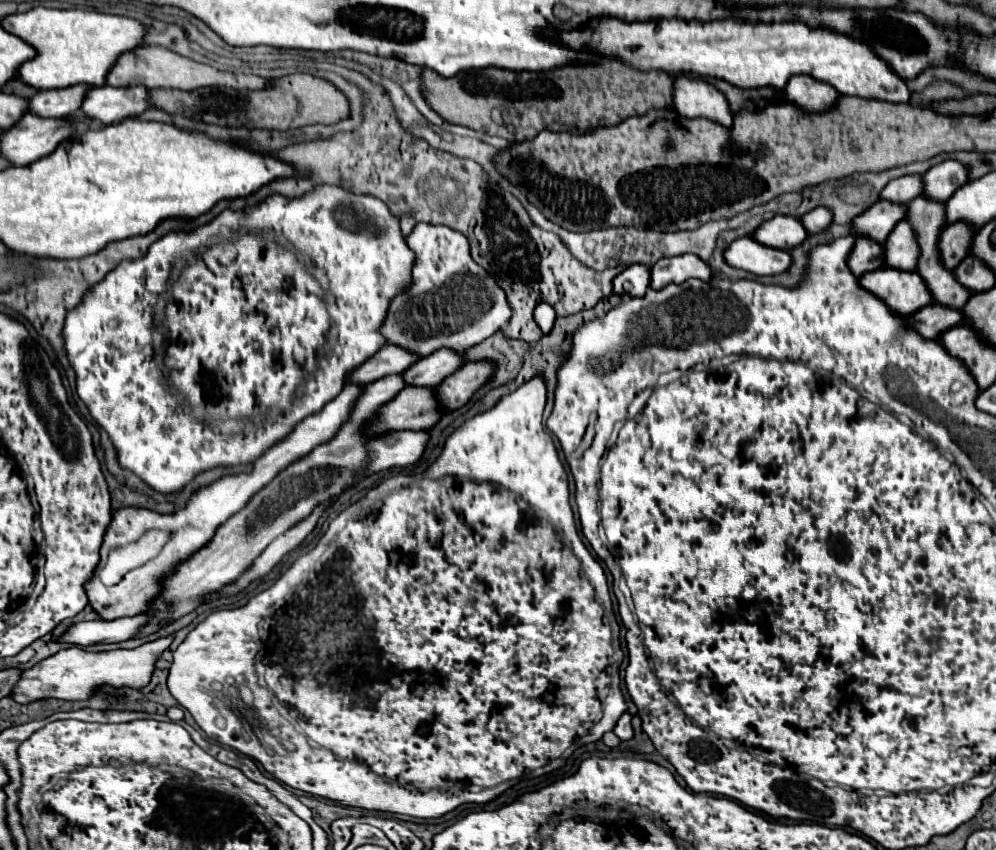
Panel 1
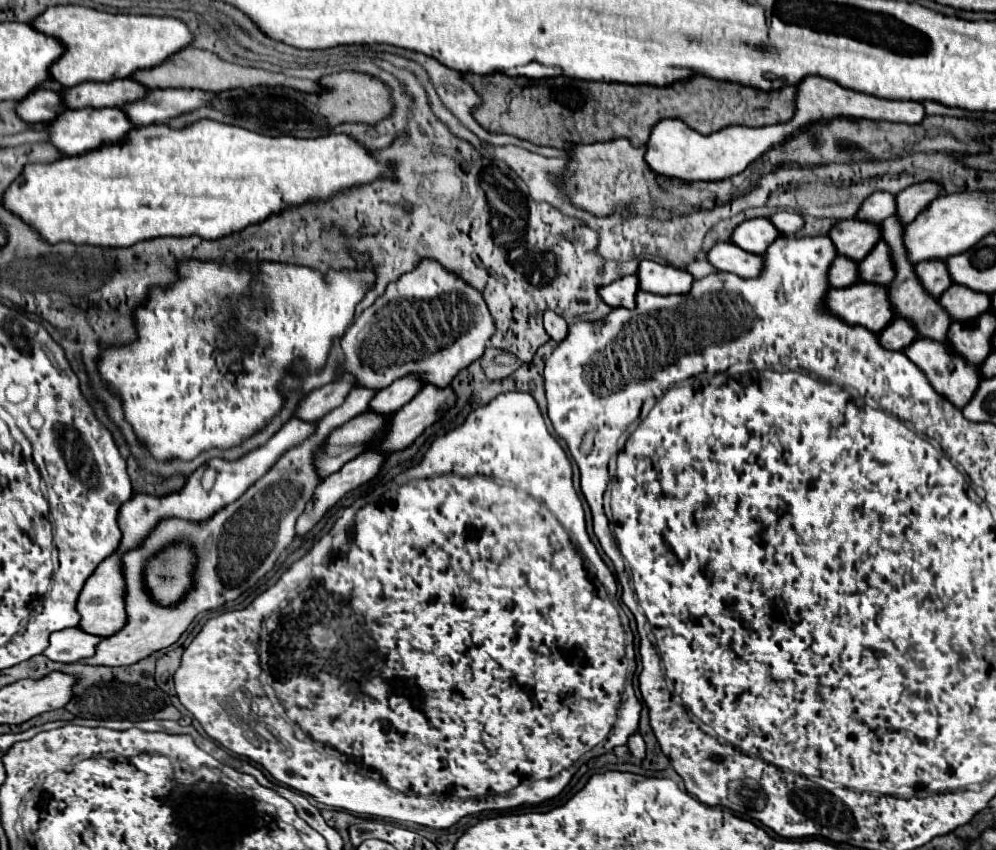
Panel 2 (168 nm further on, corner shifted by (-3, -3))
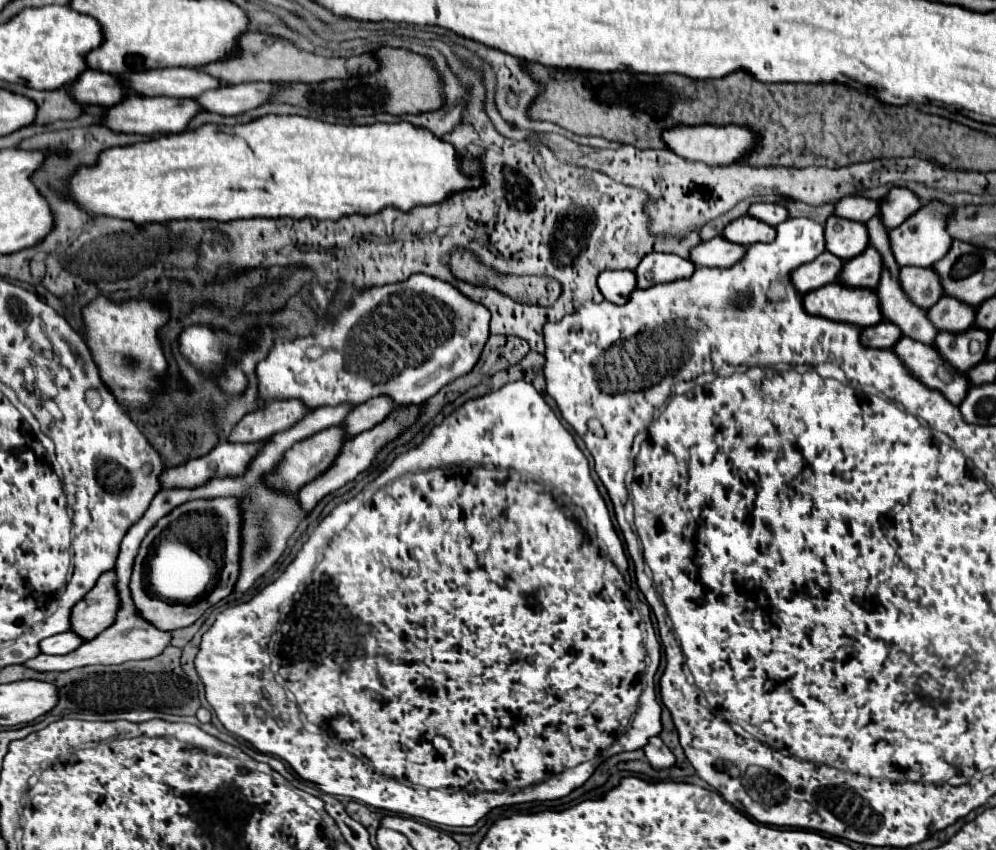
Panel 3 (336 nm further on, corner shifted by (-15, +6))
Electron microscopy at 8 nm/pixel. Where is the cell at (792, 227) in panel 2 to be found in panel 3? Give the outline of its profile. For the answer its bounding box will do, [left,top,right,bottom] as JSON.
[749,204,789,226]

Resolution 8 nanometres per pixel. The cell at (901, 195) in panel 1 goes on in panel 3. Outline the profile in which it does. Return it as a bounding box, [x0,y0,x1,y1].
[835,194,879,222]

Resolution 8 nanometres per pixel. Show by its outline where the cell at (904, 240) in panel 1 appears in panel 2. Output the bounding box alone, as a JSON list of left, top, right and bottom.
[857,241,893,285]

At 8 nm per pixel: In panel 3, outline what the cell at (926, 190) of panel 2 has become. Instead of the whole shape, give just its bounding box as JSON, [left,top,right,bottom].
[881,188,921,228]

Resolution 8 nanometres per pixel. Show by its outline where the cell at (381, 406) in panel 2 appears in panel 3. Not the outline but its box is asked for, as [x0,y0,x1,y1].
[343,394,393,438]

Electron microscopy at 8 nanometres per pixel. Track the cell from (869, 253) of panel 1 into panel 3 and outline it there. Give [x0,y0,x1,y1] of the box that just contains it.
[791,252,843,294]

